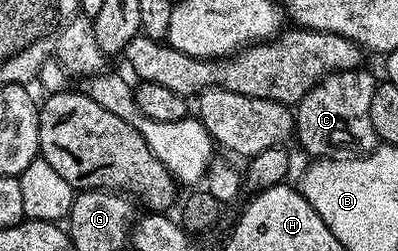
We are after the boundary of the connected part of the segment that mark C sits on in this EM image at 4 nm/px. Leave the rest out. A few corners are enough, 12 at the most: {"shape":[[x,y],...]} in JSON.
{"shape":[[366,67],[329,72],[293,112],[311,158],[376,147]]}

